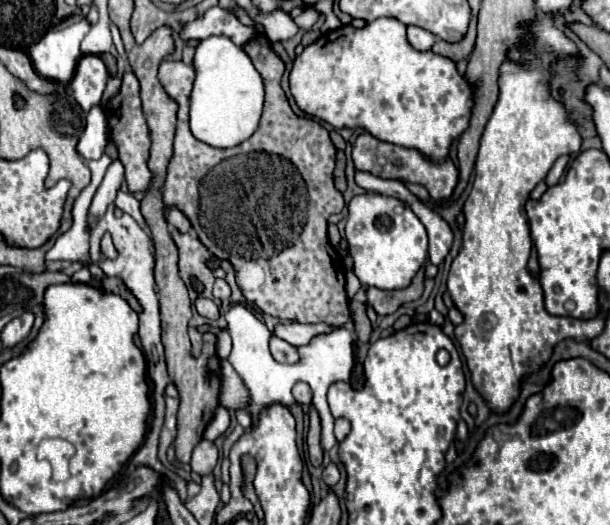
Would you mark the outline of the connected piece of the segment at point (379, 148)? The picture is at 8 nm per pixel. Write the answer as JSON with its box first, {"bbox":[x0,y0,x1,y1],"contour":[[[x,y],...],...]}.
{"bbox":[352,132,458,200],"contour":[[[362,132],[356,138],[356,142],[352,146],[352,160],[354,160],[356,168],[360,168],[364,172],[372,172],[374,176],[422,184],[428,188],[428,192],[434,200],[452,196],[452,192],[458,184],[458,168],[454,166],[454,162],[450,158],[446,158],[444,162],[438,164],[438,162],[432,162],[430,158],[426,158],[422,152],[408,150],[408,148],[402,148],[402,146],[396,146],[390,142],[382,142],[378,138],[374,138],[370,132]]]}

